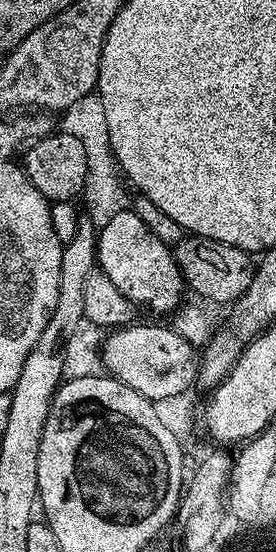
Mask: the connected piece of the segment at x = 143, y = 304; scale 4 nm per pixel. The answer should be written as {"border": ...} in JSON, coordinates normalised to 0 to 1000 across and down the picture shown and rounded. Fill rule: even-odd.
{"border":[[[475,377],[431,384],[351,417],[344,466],[355,487],[409,507],[424,529],[438,529],[438,536],[464,540],[507,563],[551,562],[562,569],[616,571],[667,545],[667,504],[634,475],[623,447],[533,417],[525,400]]]}

